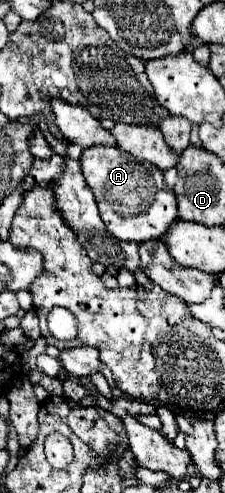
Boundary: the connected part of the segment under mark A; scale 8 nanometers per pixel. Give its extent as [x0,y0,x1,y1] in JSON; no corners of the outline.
[80,145,180,243]

